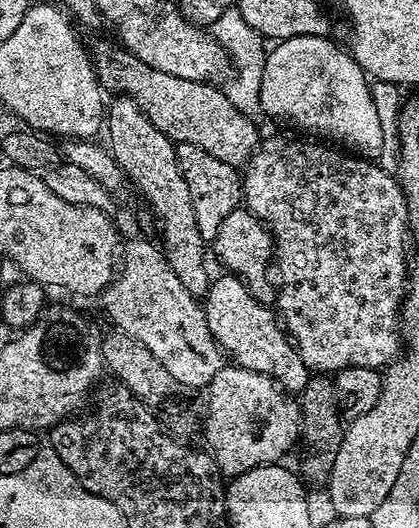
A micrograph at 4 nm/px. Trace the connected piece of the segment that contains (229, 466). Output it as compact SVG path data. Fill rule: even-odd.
M228 363L218 371L218 375L214 375L214 379L210 379L206 386L207 393L208 409L206 405L206 412L202 417L204 440L207 451L211 453L225 478L234 478L254 467L283 462L283 457L291 451L292 444L301 440L299 404L291 396L285 395L267 374L254 373L249 369L241 369L235 363Z

